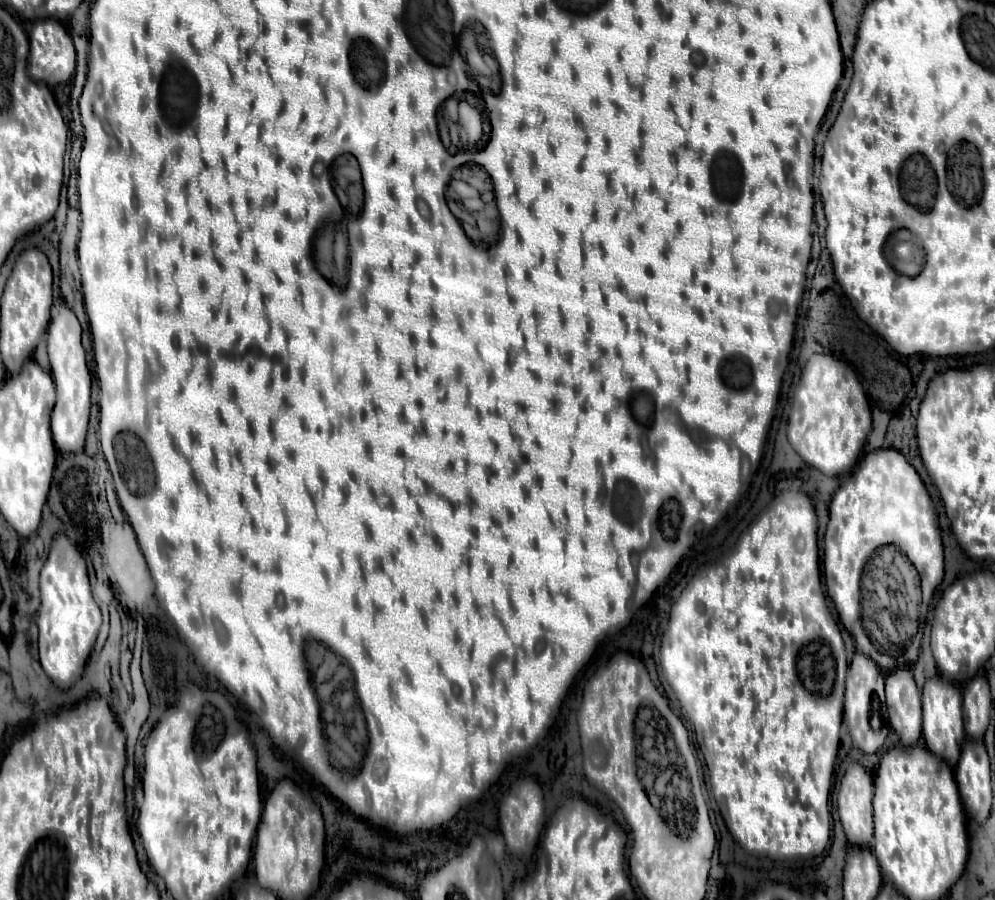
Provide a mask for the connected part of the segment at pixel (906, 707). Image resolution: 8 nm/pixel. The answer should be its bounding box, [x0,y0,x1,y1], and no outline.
[885,668,921,746]

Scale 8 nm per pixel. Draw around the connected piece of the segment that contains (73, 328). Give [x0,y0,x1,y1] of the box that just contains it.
[47,302,91,454]

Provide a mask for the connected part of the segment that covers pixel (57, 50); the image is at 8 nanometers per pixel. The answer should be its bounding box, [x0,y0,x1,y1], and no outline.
[27,18,75,90]

